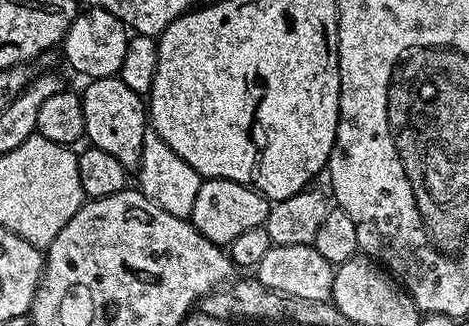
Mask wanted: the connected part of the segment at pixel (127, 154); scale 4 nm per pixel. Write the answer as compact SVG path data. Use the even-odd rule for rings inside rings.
M118 76L90 79L80 96L84 107L85 140L93 148L108 151L120 159L127 171L137 170L141 163L141 149L148 130L148 105L143 94L132 91Z

